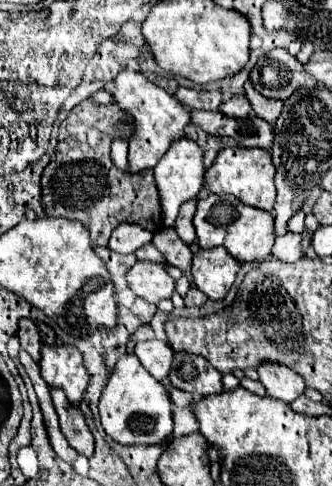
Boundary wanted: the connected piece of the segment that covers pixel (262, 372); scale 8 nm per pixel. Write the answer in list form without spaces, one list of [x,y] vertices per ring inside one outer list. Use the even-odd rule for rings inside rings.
[[[261,364],[257,368],[257,372],[259,372],[259,382],[265,386],[265,390],[271,398],[291,402],[291,400],[303,396],[303,392],[305,392],[303,378],[287,366]]]

